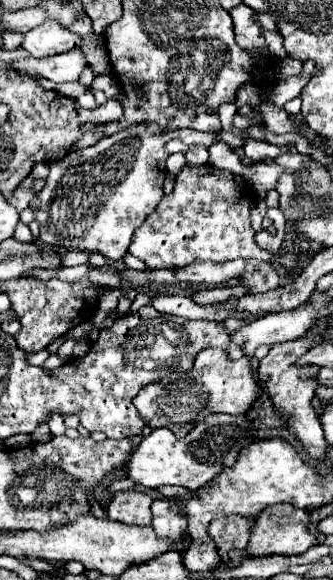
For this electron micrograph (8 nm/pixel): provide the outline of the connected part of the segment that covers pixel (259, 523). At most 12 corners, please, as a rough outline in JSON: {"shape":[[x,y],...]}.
{"shape":[[269,505],[251,527],[251,555],[299,555],[315,545],[309,515]]}

